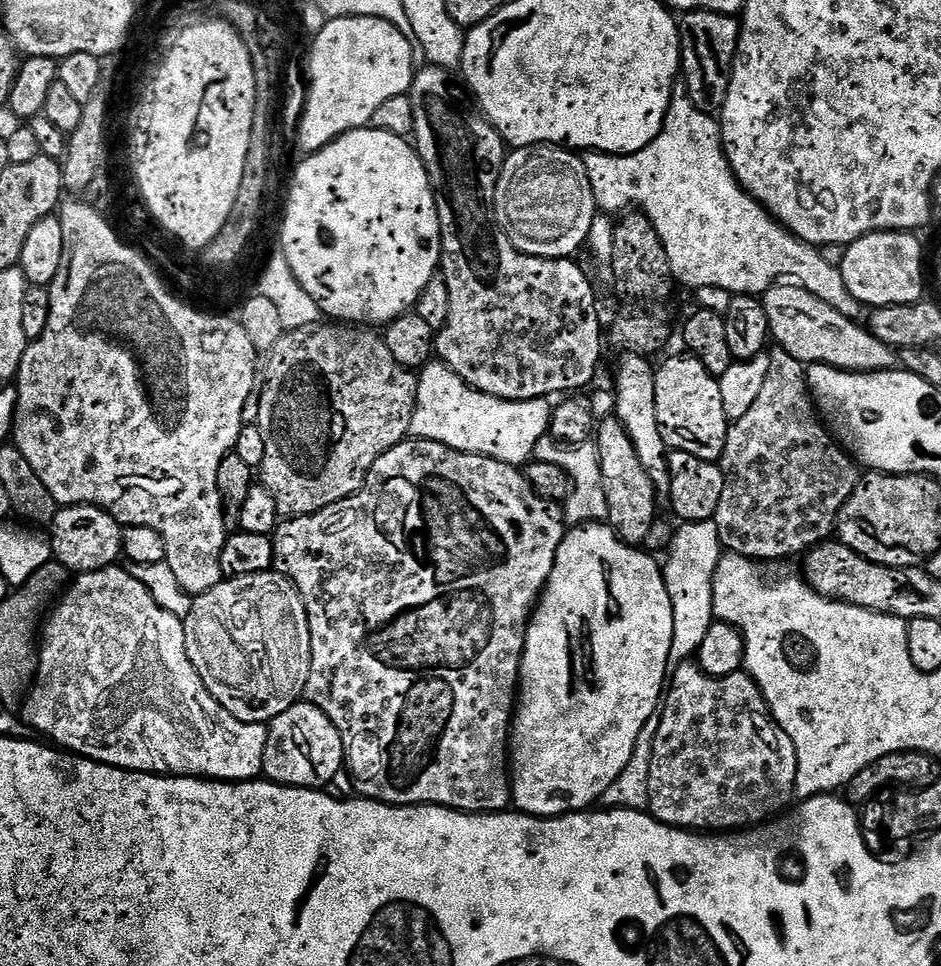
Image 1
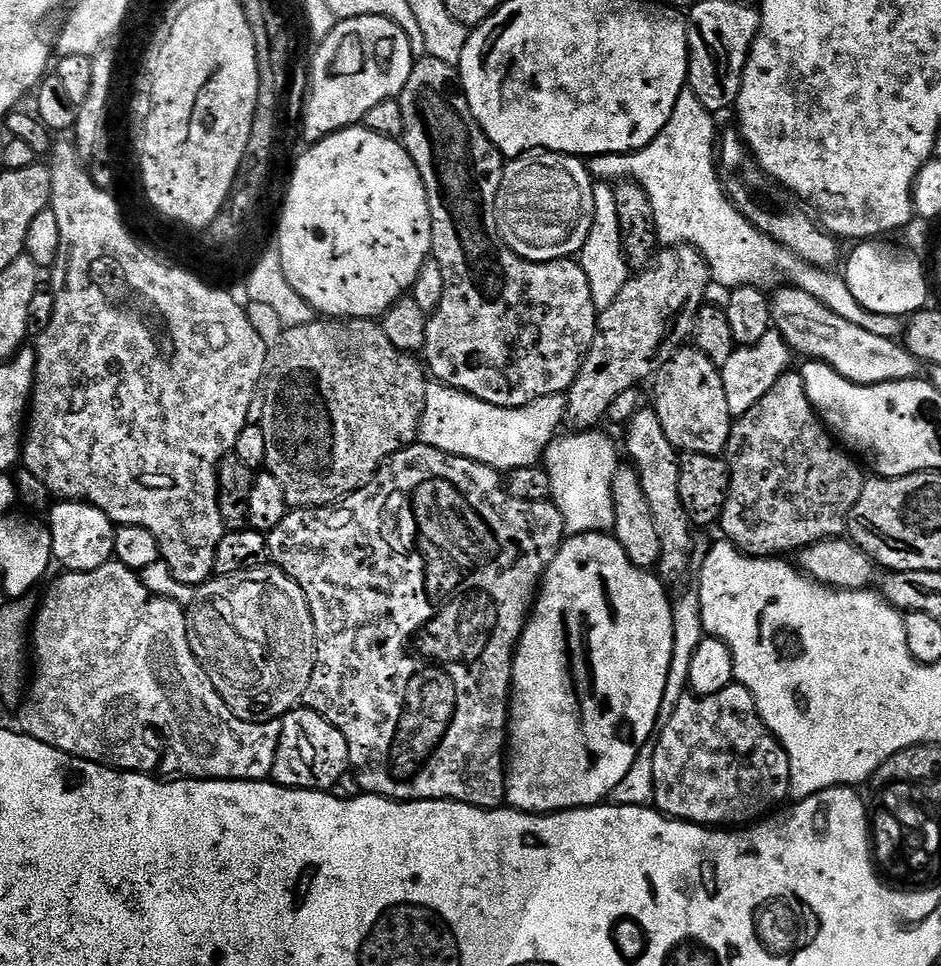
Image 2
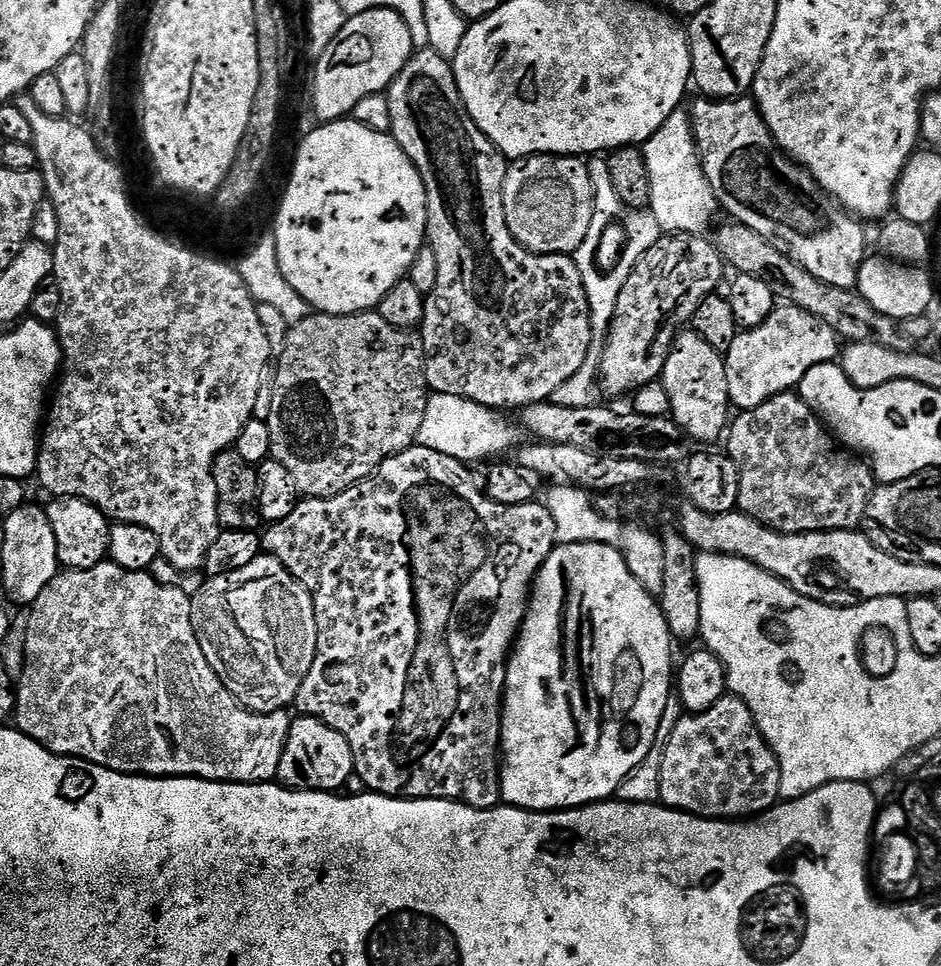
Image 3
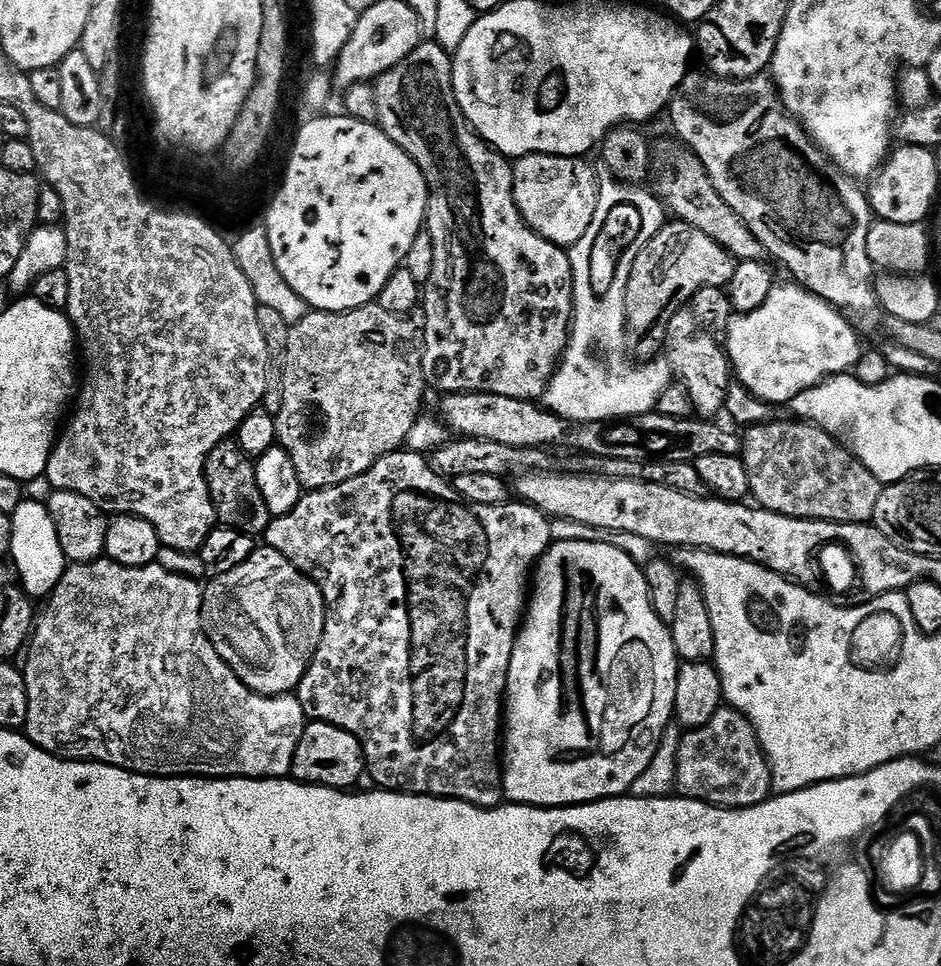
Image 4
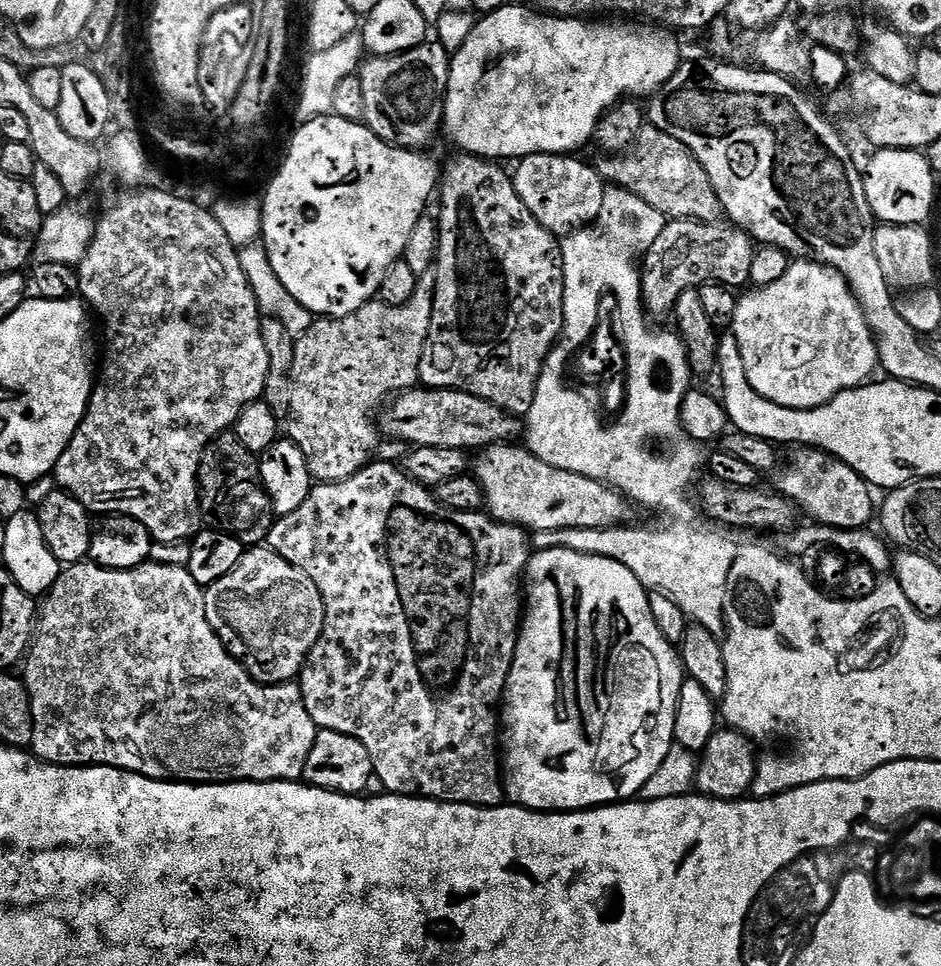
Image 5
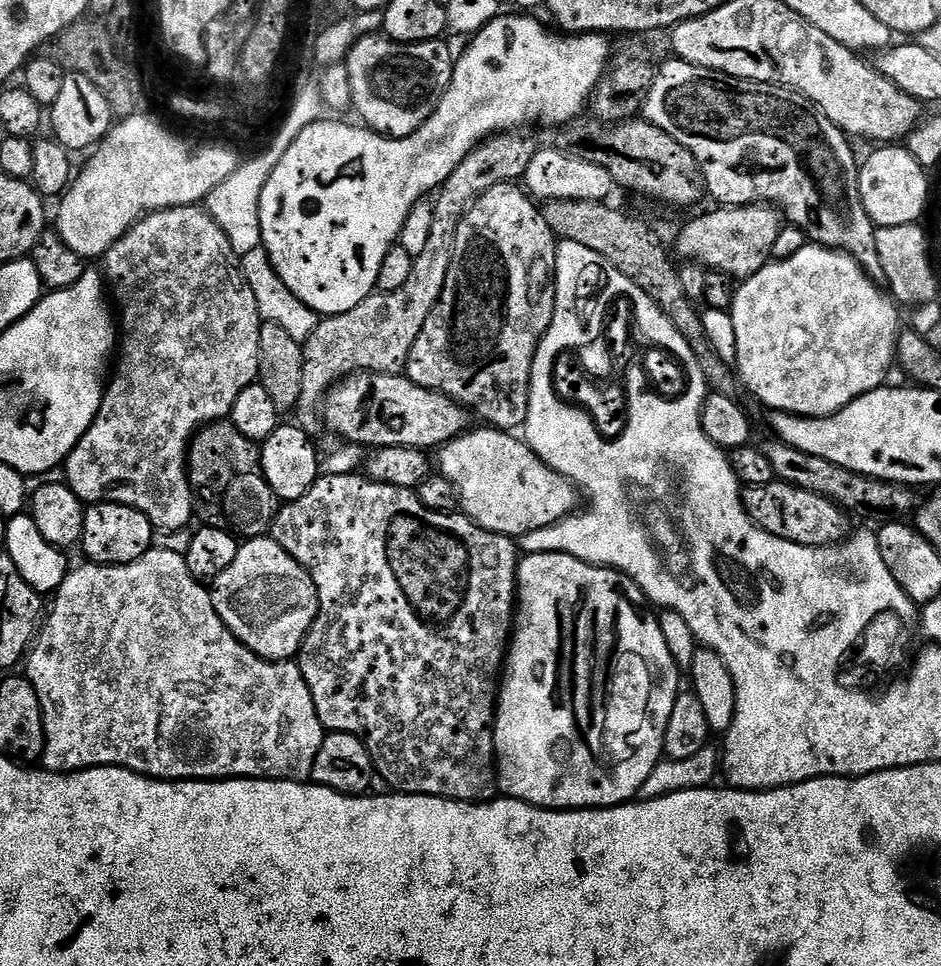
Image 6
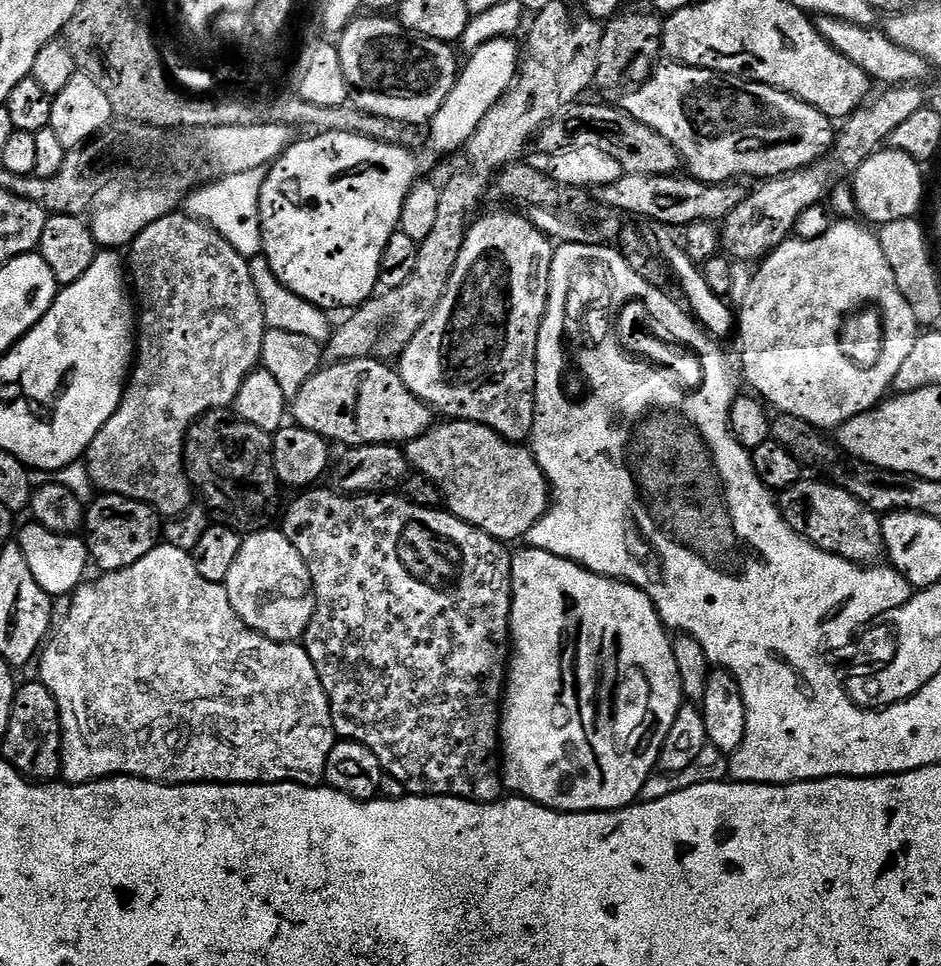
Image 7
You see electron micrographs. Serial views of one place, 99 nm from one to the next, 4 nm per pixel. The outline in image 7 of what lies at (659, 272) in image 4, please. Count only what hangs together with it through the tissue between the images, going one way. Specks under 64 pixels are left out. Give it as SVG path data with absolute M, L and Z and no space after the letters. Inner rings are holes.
M888 86L880 93L877 91L848 117L841 127L845 128L835 133L832 151L823 160L816 161L809 168L800 168L797 172L788 172L785 176L761 183L757 192L749 191L742 203L723 221L723 251L736 262L763 261L764 257L793 235L798 214L813 208L829 195L836 172L845 178L851 177L860 169L862 162L866 162L866 158L881 151L890 134L894 134L894 130L898 130L906 118L925 108L924 90L920 86Z

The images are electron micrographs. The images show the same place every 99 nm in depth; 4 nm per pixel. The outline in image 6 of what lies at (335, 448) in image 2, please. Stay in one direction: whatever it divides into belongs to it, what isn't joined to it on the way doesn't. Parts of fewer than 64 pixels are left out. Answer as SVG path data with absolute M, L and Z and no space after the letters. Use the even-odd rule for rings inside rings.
M513 130L481 140L473 152L466 154L458 170L454 170L454 174L450 174L435 193L430 242L426 242L426 250L413 259L406 286L393 292L377 291L358 302L354 310L346 310L346 314L323 317L314 334L303 341L301 409L312 408L315 404L317 407L335 384L355 373L367 370L400 374L407 369L410 350L414 350L414 342L418 334L422 334L422 326L426 326L426 318L430 318L446 286L460 219L486 190L523 178L537 151L534 137L527 136L524 130Z

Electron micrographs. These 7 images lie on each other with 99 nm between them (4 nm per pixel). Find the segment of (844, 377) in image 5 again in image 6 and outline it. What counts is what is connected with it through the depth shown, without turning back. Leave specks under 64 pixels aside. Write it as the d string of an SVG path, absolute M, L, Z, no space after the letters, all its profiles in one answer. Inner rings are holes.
M805 243L798 254L794 254L785 260L773 259L758 274L748 277L736 288L736 296L732 299L732 321L734 322L734 338L736 339L735 371L739 375L739 381L745 389L752 391L761 400L763 407L778 412L789 412L795 416L829 416L854 402L862 394L872 392L881 387L891 370L892 364L897 363L896 343L900 341L902 325L900 325L901 309L894 303L891 295L880 293L881 285L868 277L863 266L837 248L824 248L821 244Z

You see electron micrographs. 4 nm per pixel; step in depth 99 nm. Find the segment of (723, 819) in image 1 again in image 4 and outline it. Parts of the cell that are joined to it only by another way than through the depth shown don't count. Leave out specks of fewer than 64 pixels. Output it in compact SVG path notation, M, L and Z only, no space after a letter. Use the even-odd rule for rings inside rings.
M722 706L706 726L689 728L680 737L676 792L716 808L749 808L769 799L772 771L752 723L733 708Z

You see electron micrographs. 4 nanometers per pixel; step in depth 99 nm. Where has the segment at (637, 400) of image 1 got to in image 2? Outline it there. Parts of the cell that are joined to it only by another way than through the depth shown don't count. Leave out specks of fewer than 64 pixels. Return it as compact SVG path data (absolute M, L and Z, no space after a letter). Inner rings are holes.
M644 406L633 414L626 424L628 430L628 456L631 467L636 469L642 482L642 494L650 502L650 514L654 514L654 527L658 530L658 542L662 542L662 554L658 565L658 575L665 585L680 584L688 576L694 561L694 525L686 506L682 504L680 493L681 453L669 442L658 422L655 407Z

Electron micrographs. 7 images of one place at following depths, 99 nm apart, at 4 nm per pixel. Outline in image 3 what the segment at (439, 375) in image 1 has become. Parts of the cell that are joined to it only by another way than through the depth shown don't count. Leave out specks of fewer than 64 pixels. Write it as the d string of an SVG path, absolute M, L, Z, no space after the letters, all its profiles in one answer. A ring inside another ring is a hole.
M433 393L428 399L422 426L419 427L417 445L467 464L501 457L498 455L513 446L519 431L514 424L512 426L500 416L503 415L472 400L458 398L457 395Z

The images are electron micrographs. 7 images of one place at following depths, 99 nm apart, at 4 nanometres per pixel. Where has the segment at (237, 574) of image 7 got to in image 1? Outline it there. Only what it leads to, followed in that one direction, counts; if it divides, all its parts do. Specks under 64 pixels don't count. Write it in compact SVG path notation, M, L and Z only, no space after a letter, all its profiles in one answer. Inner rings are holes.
M273 570L270 572L259 572L249 576L233 576L221 579L220 583L215 584L210 590L206 590L201 596L195 597L190 606L190 614L183 616L184 633L186 634L186 654L190 654L190 662L194 670L198 670L198 678L210 690L210 694L234 718L238 718L247 724L268 724L278 714L290 710L290 706L301 703L306 682L310 678L310 666L312 665L312 643L310 642L310 626L308 625L308 615L304 600L300 597L300 592L296 585L287 576Z

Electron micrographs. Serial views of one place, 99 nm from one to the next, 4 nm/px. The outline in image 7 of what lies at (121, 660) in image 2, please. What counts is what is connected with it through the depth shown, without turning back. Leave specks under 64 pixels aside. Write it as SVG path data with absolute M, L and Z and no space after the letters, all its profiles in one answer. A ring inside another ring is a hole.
M165 542L157 543L156 547L150 550L150 554L138 558L138 562L134 562L134 566L123 568L117 572L103 573L99 578L101 580L90 581L91 579L89 579L87 582L81 583L80 587L71 593L70 601L72 600L72 605L69 606L64 621L61 624L59 621L55 625L54 631L49 635L38 656L38 665L40 664L39 683L48 687L57 710L60 712L60 776L67 783L88 784L92 780L103 780L113 776L136 776L139 780L155 780L157 784L306 784L316 786L323 781L326 758L330 754L334 743L332 711L328 705L328 695L324 693L324 687L318 678L318 672L314 670L312 659L308 657L308 652L304 649L303 643L278 644L250 630L234 614L224 585L206 582L206 578L202 578L202 574L198 574L198 570L194 570L194 562L190 552L186 549L180 549L176 545Z

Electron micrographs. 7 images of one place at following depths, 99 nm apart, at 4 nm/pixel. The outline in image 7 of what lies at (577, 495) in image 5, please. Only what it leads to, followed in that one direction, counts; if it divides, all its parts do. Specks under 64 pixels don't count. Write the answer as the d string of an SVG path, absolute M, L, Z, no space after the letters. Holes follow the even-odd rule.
M469 420L440 423L422 433L417 440L408 441L406 455L409 465L436 485L447 511L472 528L482 530L501 542L516 540L519 536L520 539L527 537L528 531L548 513L550 507L548 480L535 456L527 447L511 440L503 440L497 432L481 424Z

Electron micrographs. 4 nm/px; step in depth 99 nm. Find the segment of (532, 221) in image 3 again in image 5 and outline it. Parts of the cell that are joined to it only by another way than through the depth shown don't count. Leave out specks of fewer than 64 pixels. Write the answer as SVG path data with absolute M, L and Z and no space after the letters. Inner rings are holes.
M575 155L525 156L514 171L518 198L526 202L526 210L546 226L546 230L563 238L585 226L591 225L600 216L606 182L596 173L591 163L583 164Z

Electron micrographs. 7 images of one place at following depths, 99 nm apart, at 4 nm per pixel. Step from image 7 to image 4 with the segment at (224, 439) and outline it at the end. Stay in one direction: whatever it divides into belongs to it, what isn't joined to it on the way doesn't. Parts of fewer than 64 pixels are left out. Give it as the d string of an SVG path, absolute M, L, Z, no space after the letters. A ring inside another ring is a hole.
M235 439L223 440L218 446L214 446L214 450L210 450L206 458L204 477L208 483L217 521L223 527L244 532L253 538L259 537L268 529L274 517L266 506L266 498L262 498L262 490L258 490L256 465L253 457L247 456Z

